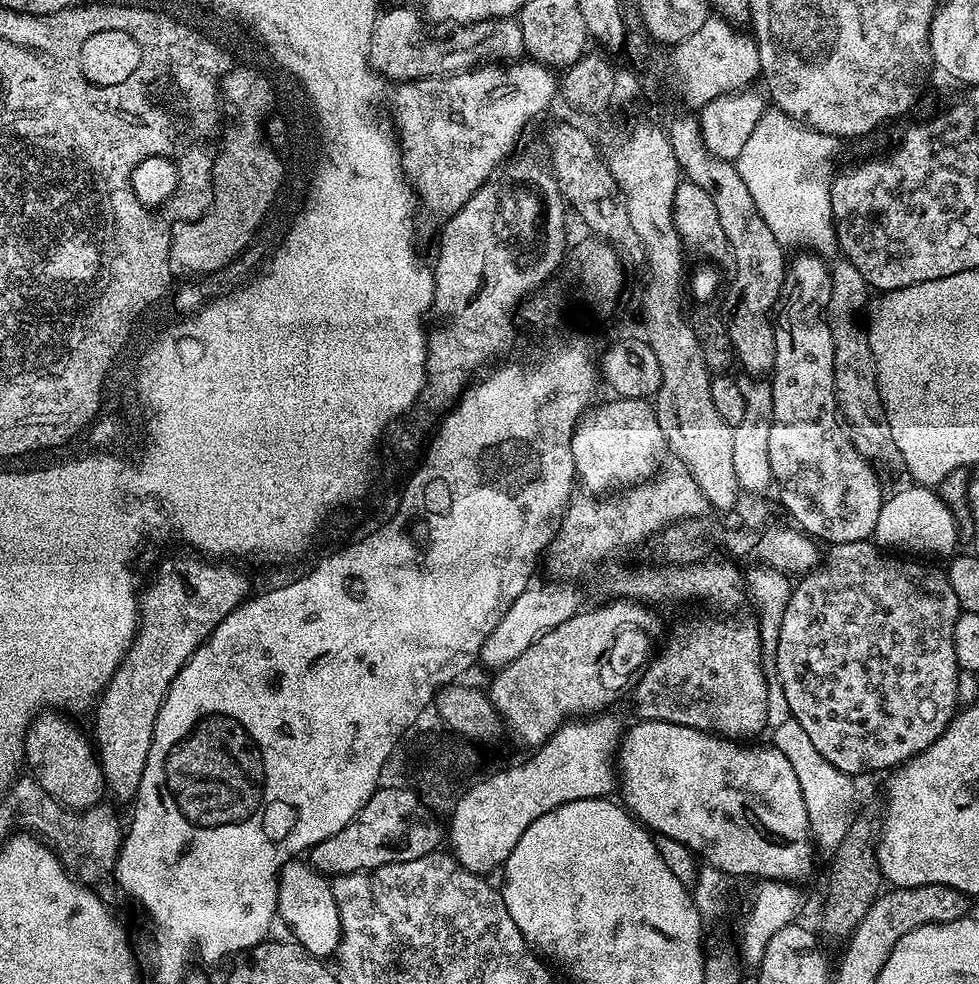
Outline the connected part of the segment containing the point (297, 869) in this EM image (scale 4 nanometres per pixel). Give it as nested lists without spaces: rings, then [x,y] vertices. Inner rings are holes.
[[[293,858],[280,871],[278,902],[276,911],[279,919],[292,927],[295,943],[301,944],[307,952],[317,958],[328,958],[340,946],[340,919],[338,906],[334,902],[332,885],[321,873],[303,859]]]

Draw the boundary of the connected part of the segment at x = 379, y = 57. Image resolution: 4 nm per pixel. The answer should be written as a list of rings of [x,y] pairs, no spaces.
[[[392,8],[389,12],[381,11],[373,24],[370,35],[370,54],[368,61],[372,69],[380,73],[385,81],[407,82],[421,80],[427,76],[438,76],[445,71],[444,63],[455,58],[459,52],[468,52],[480,44],[480,31],[492,32],[492,40],[496,43],[497,57],[512,58],[522,48],[522,30],[519,23],[512,18],[483,20],[476,26],[463,29],[464,36],[456,36],[453,40],[435,40],[428,36],[429,29],[422,19],[421,13],[412,8]]]

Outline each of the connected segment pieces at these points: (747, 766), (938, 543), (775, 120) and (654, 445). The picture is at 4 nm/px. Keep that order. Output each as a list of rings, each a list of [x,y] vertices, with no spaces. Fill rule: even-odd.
[[[640,720],[636,722],[636,725],[632,729],[623,733],[622,739],[618,745],[618,784],[622,789],[624,787],[624,797],[622,797],[623,803],[626,805],[629,812],[644,825],[645,828],[651,830],[653,833],[665,836],[666,838],[674,838],[674,842],[682,842],[690,851],[695,852],[697,857],[707,867],[716,868],[719,872],[723,872],[725,877],[733,878],[732,876],[761,876],[759,879],[764,882],[796,882],[792,880],[804,880],[812,872],[812,852],[814,853],[814,843],[811,834],[810,822],[807,820],[805,803],[802,800],[802,787],[798,784],[797,774],[794,774],[794,769],[790,764],[786,755],[780,753],[776,747],[767,746],[763,748],[762,745],[756,744],[760,742],[737,742],[731,738],[725,738],[722,736],[714,736],[711,732],[703,732],[697,728],[691,728],[690,726],[682,726],[681,724],[675,724],[674,722],[662,722],[661,720]]]
[[[926,486],[911,487],[896,493],[894,496],[889,495],[885,499],[882,510],[878,514],[873,541],[886,550],[901,552],[910,556],[919,556],[922,558],[944,556],[943,558],[946,558],[953,555],[959,545],[959,540],[957,538],[957,526],[949,507],[941,500],[937,491]]]
[[[772,106],[765,111],[758,126],[754,126],[740,156],[734,161],[742,182],[746,182],[746,190],[750,190],[750,198],[754,198],[754,206],[758,206],[758,214],[762,214],[766,226],[774,230],[778,242],[785,246],[801,244],[804,247],[801,249],[811,250],[821,258],[835,257],[838,252],[830,206],[830,180],[820,173],[820,168],[831,162],[836,144],[837,137],[808,128],[793,116],[786,115],[781,108]]]
[[[611,399],[605,404],[597,403],[589,408],[572,431],[572,453],[576,463],[576,475],[579,483],[581,485],[584,483],[588,487],[585,489],[592,494],[604,494],[609,490],[642,484],[652,479],[666,460],[664,434],[659,430],[654,431],[653,405],[647,399]]]

